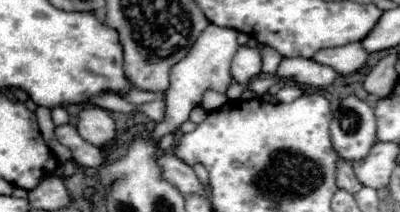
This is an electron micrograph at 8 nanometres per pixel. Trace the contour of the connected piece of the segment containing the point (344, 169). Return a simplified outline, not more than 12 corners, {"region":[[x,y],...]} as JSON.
{"region":[[338,159],[338,187],[358,193],[358,181],[350,163]]}

